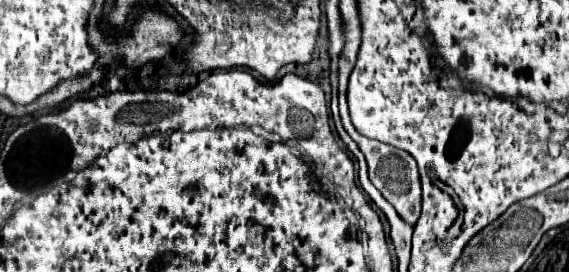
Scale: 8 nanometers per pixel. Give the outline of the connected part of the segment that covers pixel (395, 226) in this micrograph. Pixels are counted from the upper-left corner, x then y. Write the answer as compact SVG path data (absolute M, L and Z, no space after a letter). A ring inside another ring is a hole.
M343 132L343 134L339 134L341 136L341 140L347 144L347 148L351 150L351 154L357 158L357 162L359 162L359 182L361 182L361 186L363 186L363 190L369 194L369 198L383 210L383 214L387 216L387 220L389 220L389 226L391 226L391 240L393 240L393 244L395 244L395 250L405 250L407 248L407 244L411 244L411 236L413 236L413 226L411 224L405 224L405 220L401 220L401 216L397 216L397 212L395 212L395 208L381 196L381 192L369 182L369 176L367 176L367 164L365 164L365 158L363 158L363 154L361 154L361 150L359 150L359 146L349 138L349 134L347 132Z

